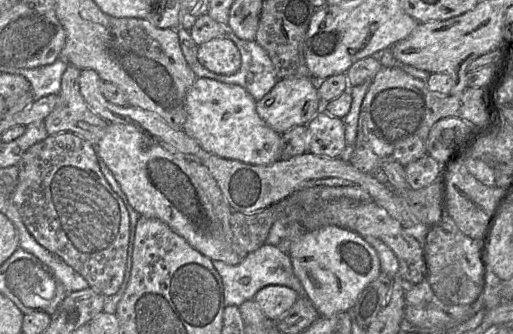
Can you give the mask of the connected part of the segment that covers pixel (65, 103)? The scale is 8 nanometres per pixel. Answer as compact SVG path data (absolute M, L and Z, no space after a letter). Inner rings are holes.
M68 64L61 78L61 90L54 110L45 118L48 135L72 132L96 146L104 136L108 122L86 104L79 89L80 69Z

